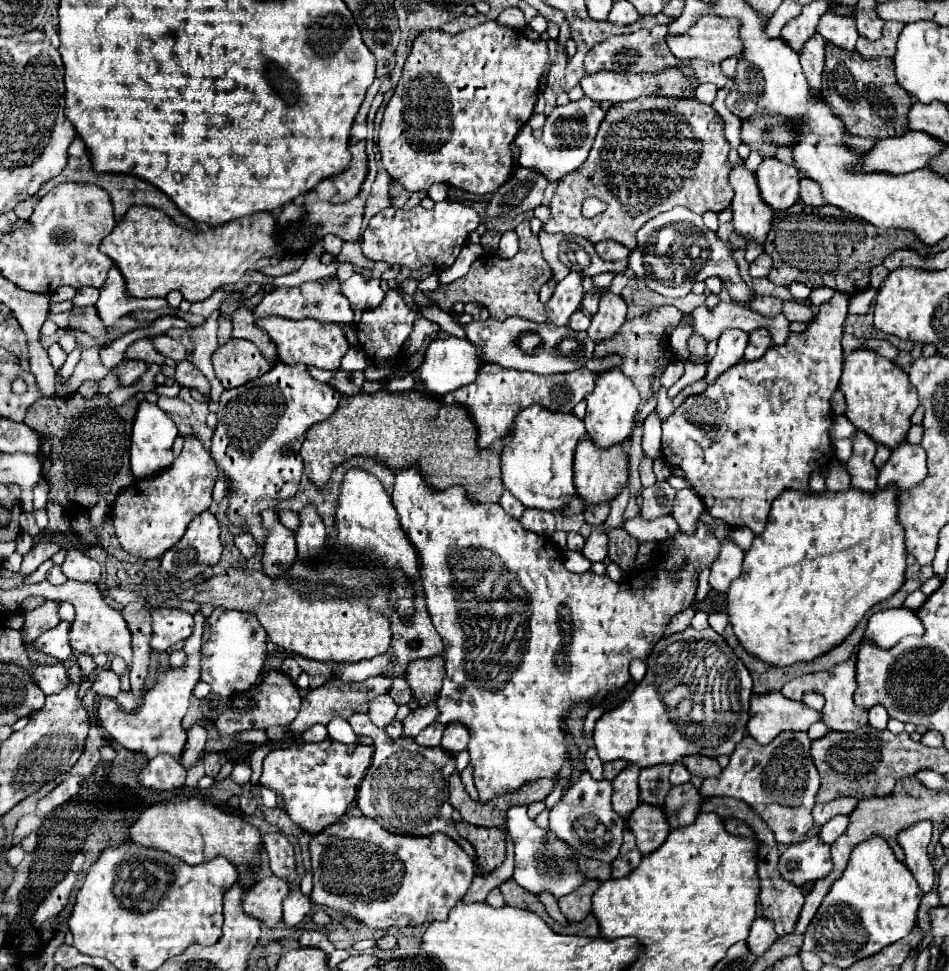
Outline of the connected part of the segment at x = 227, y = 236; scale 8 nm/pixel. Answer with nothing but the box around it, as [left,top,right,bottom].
[100,204,282,302]

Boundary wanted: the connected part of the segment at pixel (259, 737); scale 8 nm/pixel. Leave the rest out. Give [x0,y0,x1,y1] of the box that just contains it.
[238,730,268,746]

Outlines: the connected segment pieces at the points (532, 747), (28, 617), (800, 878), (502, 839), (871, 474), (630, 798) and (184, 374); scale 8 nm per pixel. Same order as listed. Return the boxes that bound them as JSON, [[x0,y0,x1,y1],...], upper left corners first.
[[392,464,722,802],[20,602,58,664],[778,836,832,886],[456,820,506,872],[846,430,878,492],[612,764,640,818],[176,362,210,396]]

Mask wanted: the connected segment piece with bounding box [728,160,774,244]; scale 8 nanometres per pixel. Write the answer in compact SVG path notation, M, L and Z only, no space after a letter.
M744 160L730 168L730 186L734 188L732 210L734 210L734 228L738 234L748 240L758 240L764 244L764 238L770 230L774 210L762 200L758 192L756 176L744 166Z

